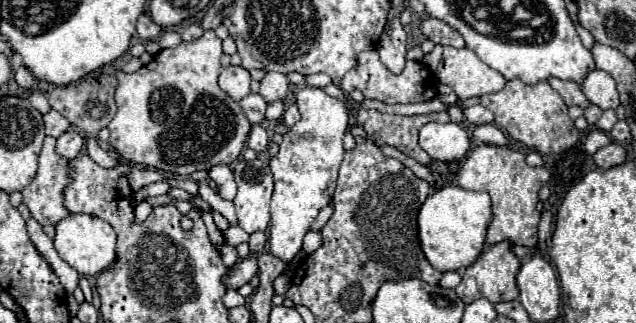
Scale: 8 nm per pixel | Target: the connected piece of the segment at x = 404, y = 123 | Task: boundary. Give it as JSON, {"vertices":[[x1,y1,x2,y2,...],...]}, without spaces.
{"vertices":[[356,109,356,121,378,145,392,145,404,155,416,159,422,165,430,165,432,157,424,153,418,145,418,129,428,121,448,121,448,113,430,113,430,115,388,115,378,111]]}

